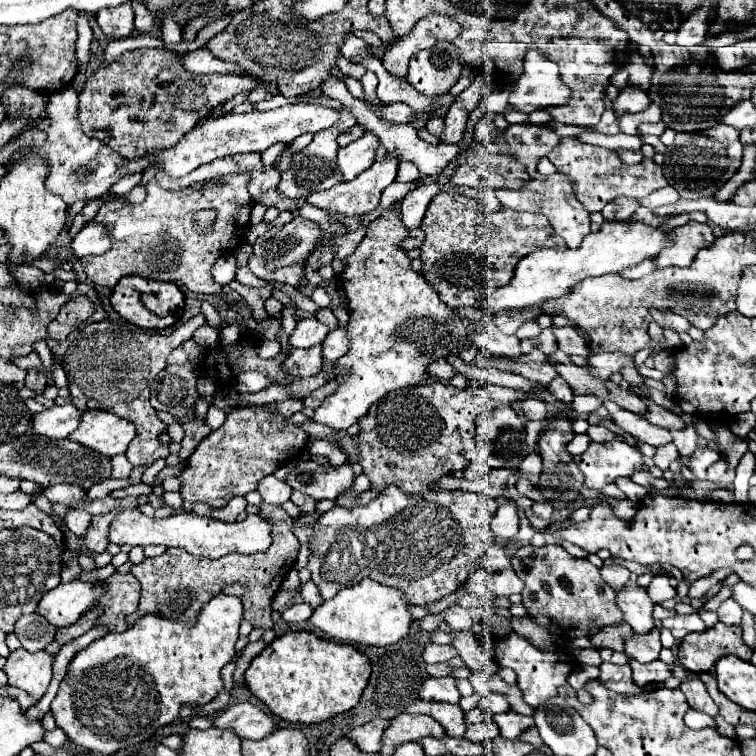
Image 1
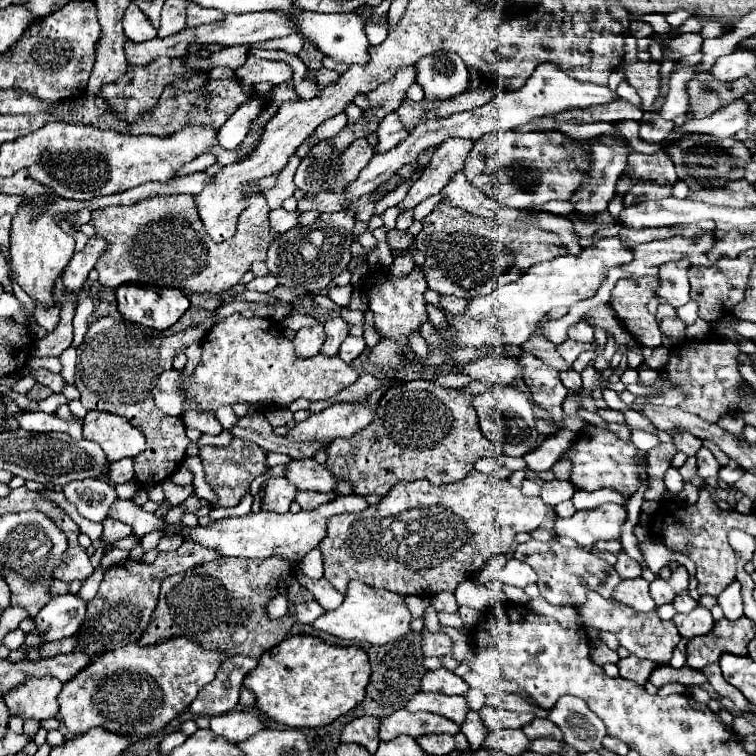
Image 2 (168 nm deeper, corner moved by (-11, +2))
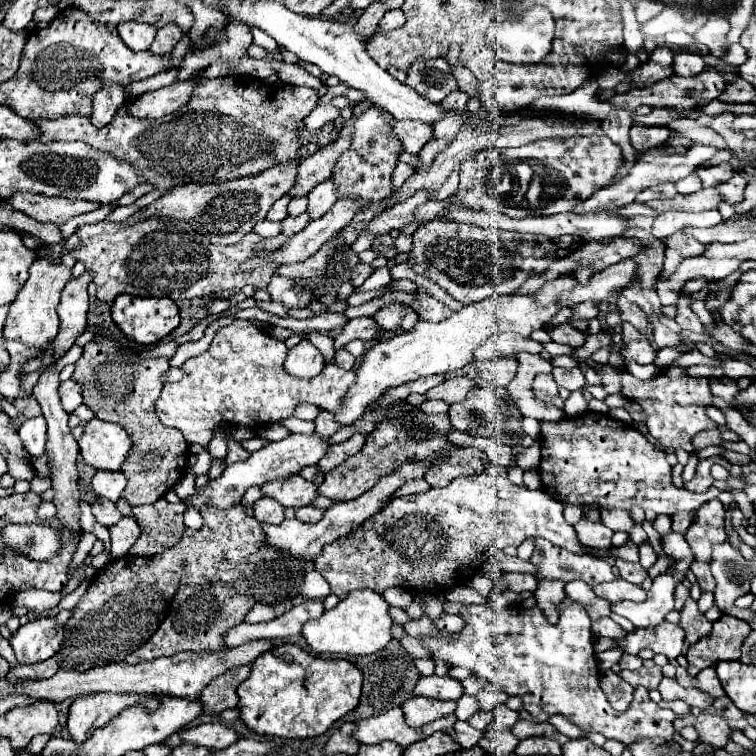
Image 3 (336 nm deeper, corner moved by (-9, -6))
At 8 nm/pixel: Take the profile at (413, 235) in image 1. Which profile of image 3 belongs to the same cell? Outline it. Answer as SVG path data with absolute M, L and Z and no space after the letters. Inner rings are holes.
M381 235L381 237L375 237L373 239L373 247L371 247L377 255L385 257L385 259L395 259L397 257L397 251L395 251L395 245L393 245L393 237L391 235Z

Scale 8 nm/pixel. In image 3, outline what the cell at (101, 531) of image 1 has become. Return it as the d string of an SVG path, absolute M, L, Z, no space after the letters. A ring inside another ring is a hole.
M121 517L121 521L111 525L109 527L111 557L115 557L115 559L125 557L129 547L139 539L139 533L141 533L141 529L139 529L135 517Z

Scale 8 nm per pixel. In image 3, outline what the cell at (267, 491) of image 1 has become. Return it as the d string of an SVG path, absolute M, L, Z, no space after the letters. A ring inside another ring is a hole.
M263 497L263 499L259 499L259 501L255 503L255 519L257 519L259 523L279 525L279 523L285 519L283 507L281 507L277 501L273 501L273 499L269 499L269 497Z

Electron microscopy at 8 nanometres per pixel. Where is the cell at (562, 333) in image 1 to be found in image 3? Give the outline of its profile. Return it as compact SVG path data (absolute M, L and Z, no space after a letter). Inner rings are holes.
M561 323L561 325L551 327L549 337L555 343L565 343L565 345L571 345L571 347L581 347L585 343L585 337L579 331L575 331L569 323Z

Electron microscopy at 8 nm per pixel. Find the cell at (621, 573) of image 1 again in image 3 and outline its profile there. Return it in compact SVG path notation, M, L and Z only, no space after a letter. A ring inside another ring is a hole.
M615 561L621 577L629 583L635 583L635 585L641 585L645 579L647 579L647 571L641 567L641 563L627 563L627 561Z

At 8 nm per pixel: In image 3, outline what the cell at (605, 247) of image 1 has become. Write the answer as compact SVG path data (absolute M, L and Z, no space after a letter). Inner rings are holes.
M559 277L543 285L537 291L537 297L513 295L513 297L487 297L479 303L463 307L459 313L453 313L449 319L441 323L417 321L411 331L399 333L391 339L377 341L361 359L355 375L355 385L349 387L349 393L341 399L341 409L335 413L335 421L339 425L355 423L367 409L375 407L377 401L391 389L419 377L429 377L437 373L449 373L463 369L467 363L473 361L473 351L493 333L513 331L519 335L529 337L531 331L543 329L545 323L555 317L563 307L555 301L557 295L563 291L571 291L575 285L573 277Z

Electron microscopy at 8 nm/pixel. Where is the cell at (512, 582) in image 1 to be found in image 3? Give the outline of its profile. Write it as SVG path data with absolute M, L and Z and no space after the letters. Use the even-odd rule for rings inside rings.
M507 573L501 581L495 583L495 589L509 589L513 593L521 593L521 591L535 591L537 589L537 577L531 573Z

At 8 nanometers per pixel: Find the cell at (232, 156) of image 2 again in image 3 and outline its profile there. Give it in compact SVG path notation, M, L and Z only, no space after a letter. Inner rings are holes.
M229 75L229 77L217 77L217 79L201 79L201 81L197 83L197 89L193 91L193 97L191 97L181 109L177 109L177 113L165 115L165 117L161 117L161 119L135 119L135 117L131 117L125 109L121 109L121 111L115 115L113 123L107 125L107 127L103 127L103 129L97 129L97 127L91 123L89 117L81 117L81 115L71 115L71 117L67 115L67 117L55 119L55 121L41 119L41 121L37 121L37 125L39 125L39 129L41 129L41 139L39 139L39 141L85 141L85 143L93 145L95 149L99 149L99 151L113 153L115 157L121 157L123 161L129 161L129 165L133 165L133 167L145 177L145 181L151 183L155 189L159 189L159 191L169 191L169 189L179 187L179 185L183 185L183 183L185 183L185 185L187 185L187 183L213 183L213 181L229 181L229 179L237 179L237 177L257 175L257 173L263 173L265 169L271 169L273 165L279 165L279 163L285 163L285 161L293 161L293 157L305 159L305 157L313 155L315 151L319 151L323 145L333 143L333 141L339 137L339 129L335 129L335 123L333 123L333 121L331 121L329 125L321 127L321 129L309 139L309 145L301 145L301 143L297 141L297 133L301 133L303 119L311 113L311 109L315 107L317 99L319 99L319 97L317 97L317 91L315 91L315 89L309 89L309 87L281 85L281 83L277 83L277 85L271 87L267 81L257 81L257 79L253 79L253 77L241 77L241 75Z

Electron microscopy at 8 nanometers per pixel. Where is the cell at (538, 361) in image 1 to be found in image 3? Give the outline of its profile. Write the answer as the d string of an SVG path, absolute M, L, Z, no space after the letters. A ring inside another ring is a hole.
M459 375L459 377L453 377L453 379L447 379L445 383L429 389L423 397L425 399L441 399L441 401L447 401L447 403L457 403L457 401L463 401L465 395L477 385L475 379L471 379L469 375Z

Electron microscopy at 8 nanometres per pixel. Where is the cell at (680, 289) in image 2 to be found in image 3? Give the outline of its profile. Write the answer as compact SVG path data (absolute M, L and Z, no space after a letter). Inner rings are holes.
M683 229L673 233L669 239L665 239L665 243L667 243L667 251L665 251L665 267L661 275L673 273L683 259L701 255L707 249L707 245L699 243L693 235L687 235Z

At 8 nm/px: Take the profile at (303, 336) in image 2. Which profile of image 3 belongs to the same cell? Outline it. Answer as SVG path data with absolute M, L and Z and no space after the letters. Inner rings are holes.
M301 339L299 345L289 349L283 367L293 377L309 379L309 377L315 377L321 373L323 357L315 345L311 345L307 339Z

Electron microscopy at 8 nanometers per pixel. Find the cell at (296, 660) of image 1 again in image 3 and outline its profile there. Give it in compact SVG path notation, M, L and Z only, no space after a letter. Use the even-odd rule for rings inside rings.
M275 645L273 649L261 653L253 663L251 663L251 673L249 677L237 687L239 695L239 715L241 721L259 735L269 735L269 737L287 737L287 739L307 739L307 737L317 737L323 735L337 719L353 711L359 703L361 697L361 683L363 675L361 671L349 663L349 661L333 661L333 659L321 659L313 657L307 651L299 649L297 645Z

